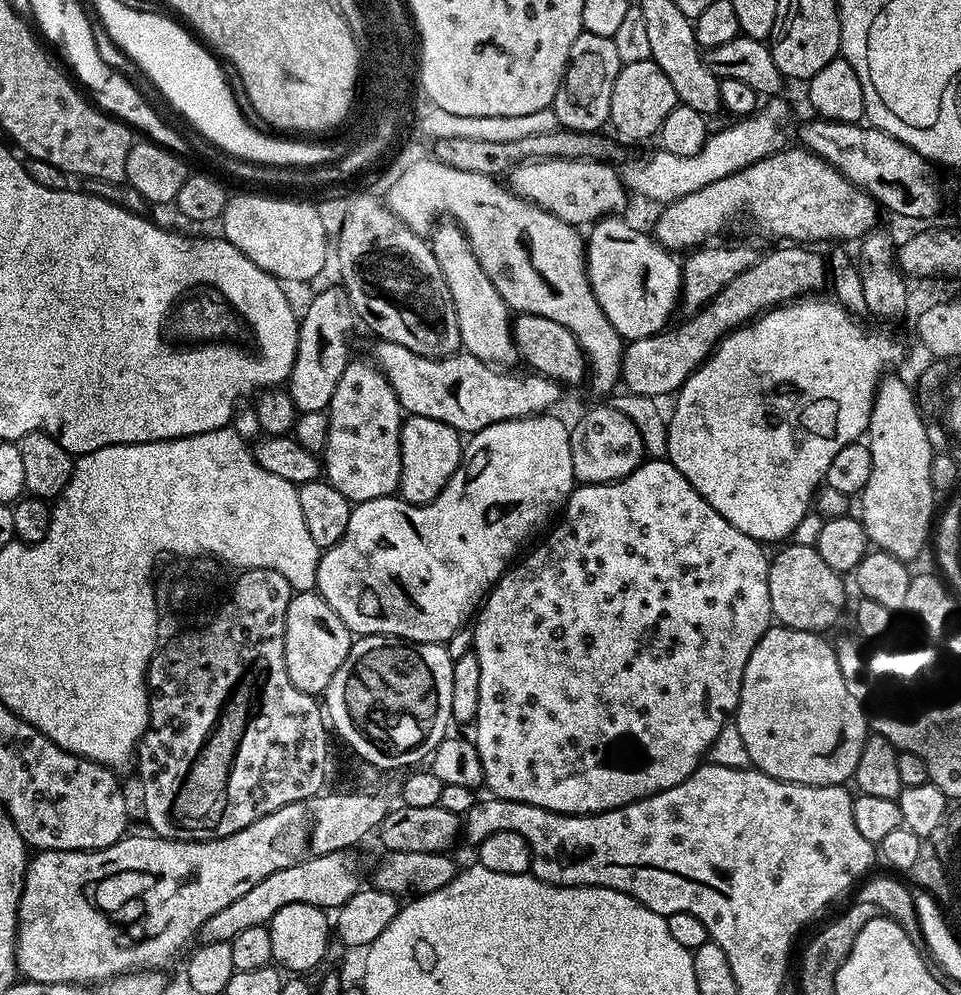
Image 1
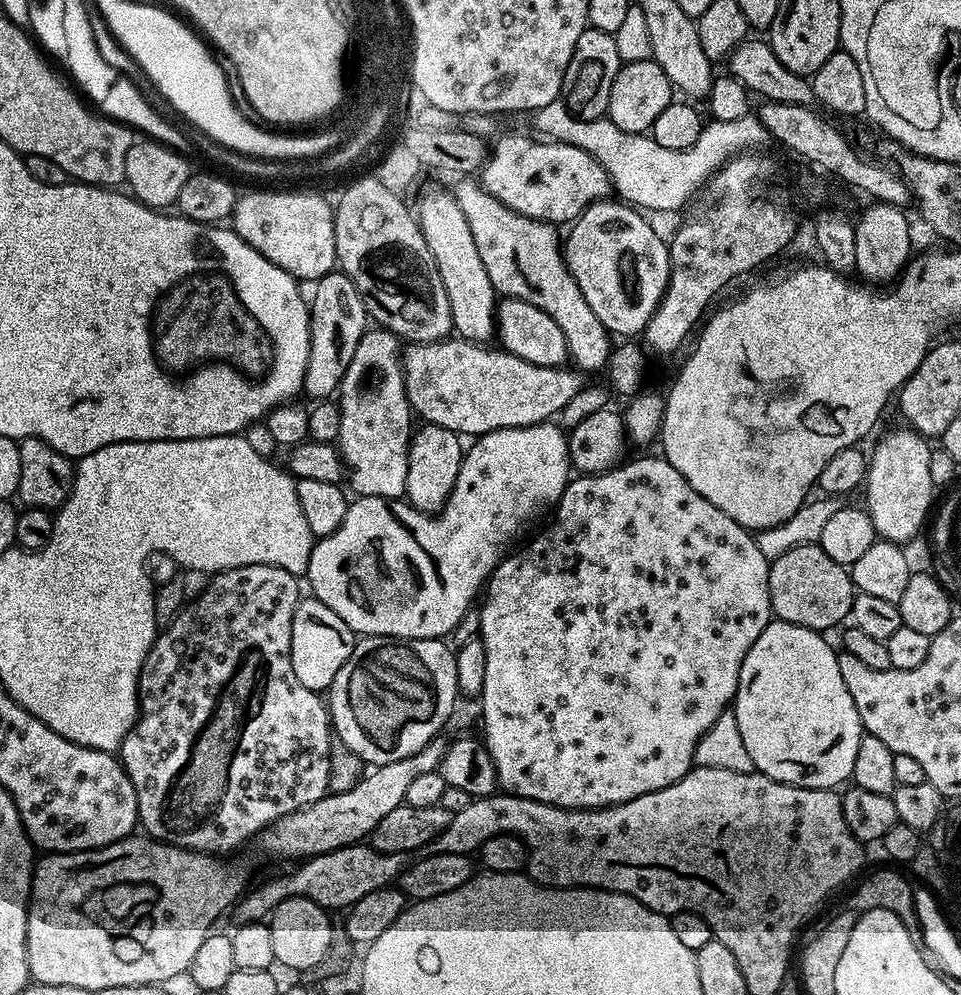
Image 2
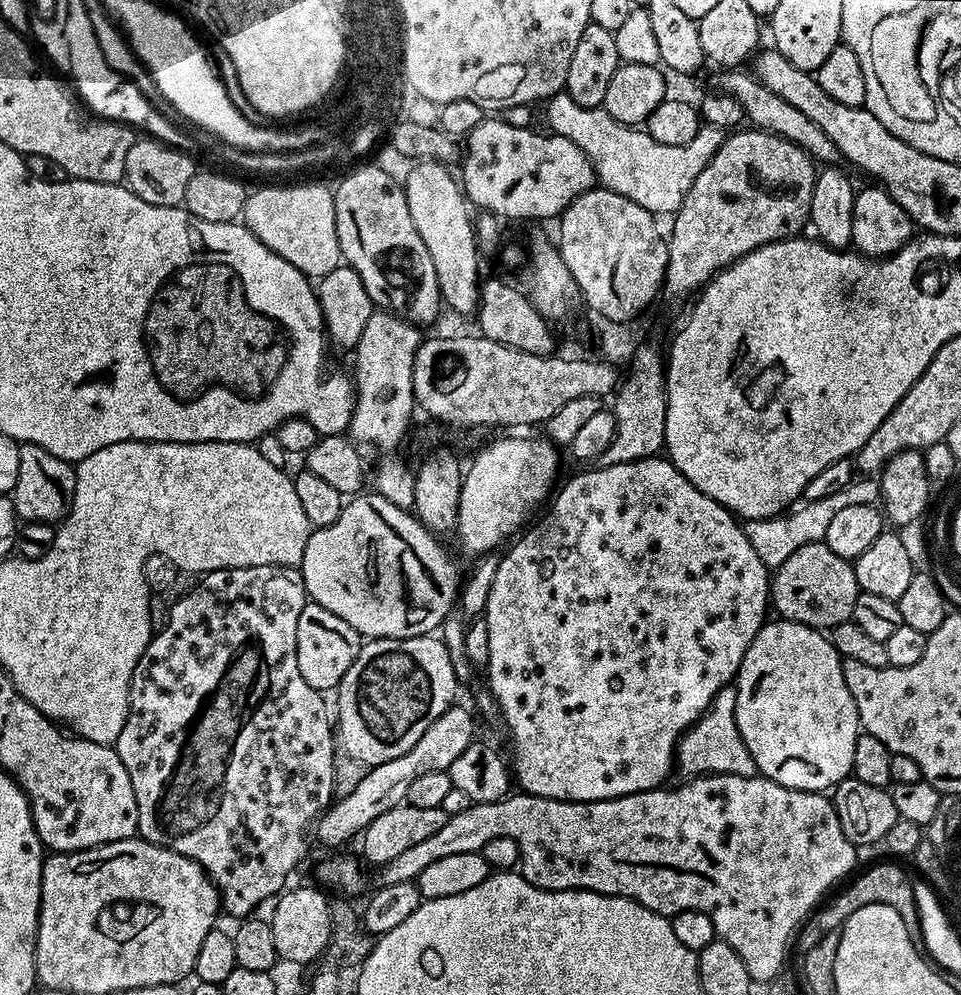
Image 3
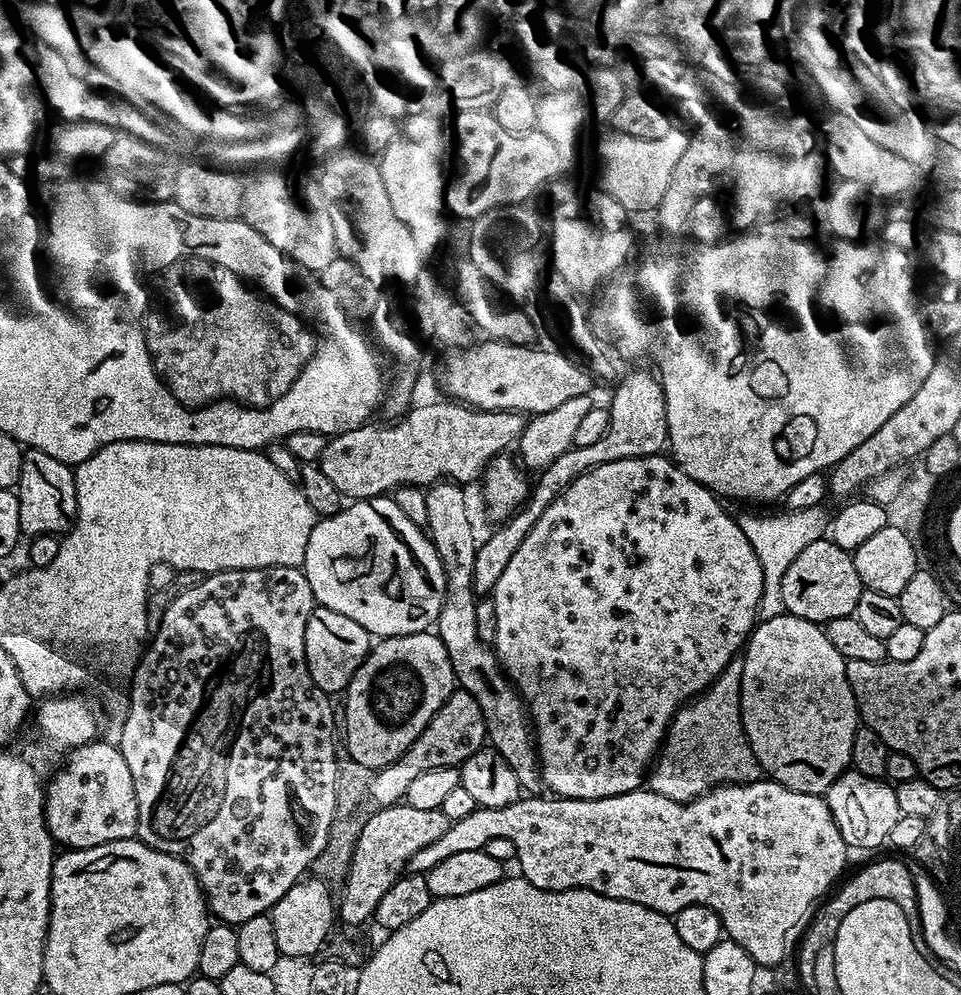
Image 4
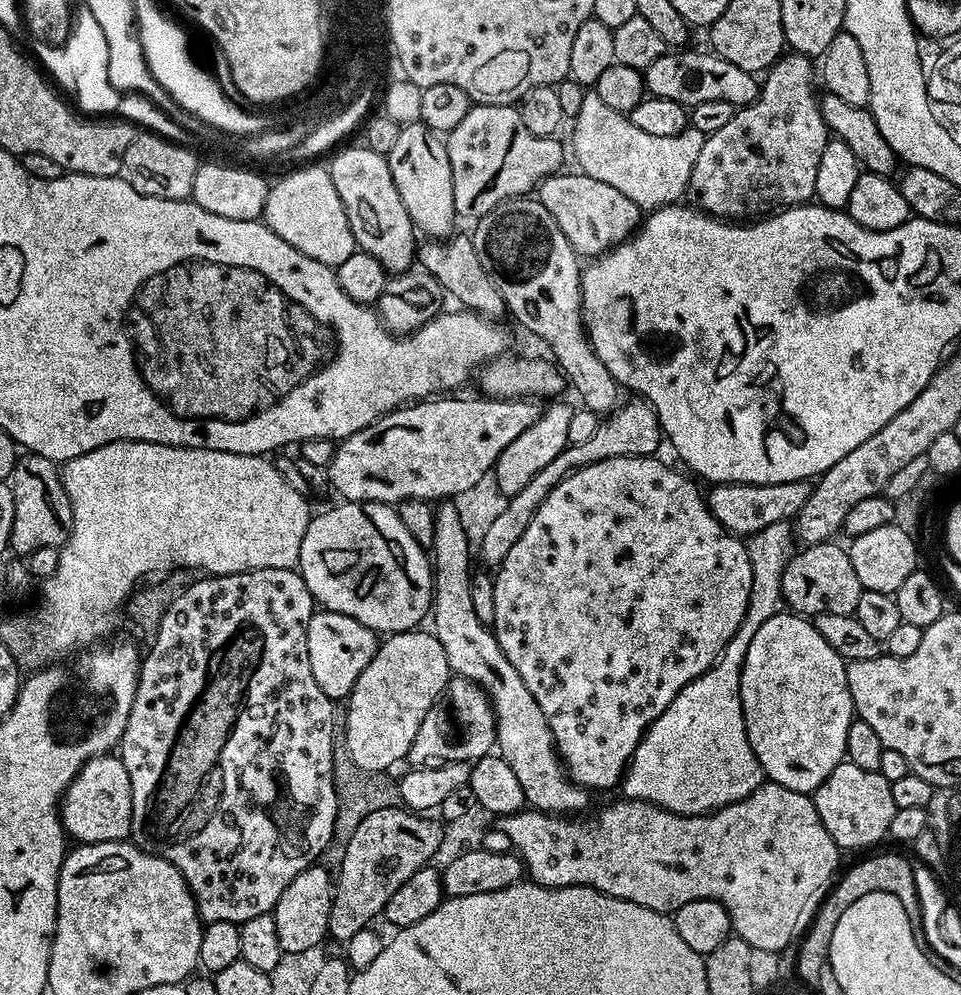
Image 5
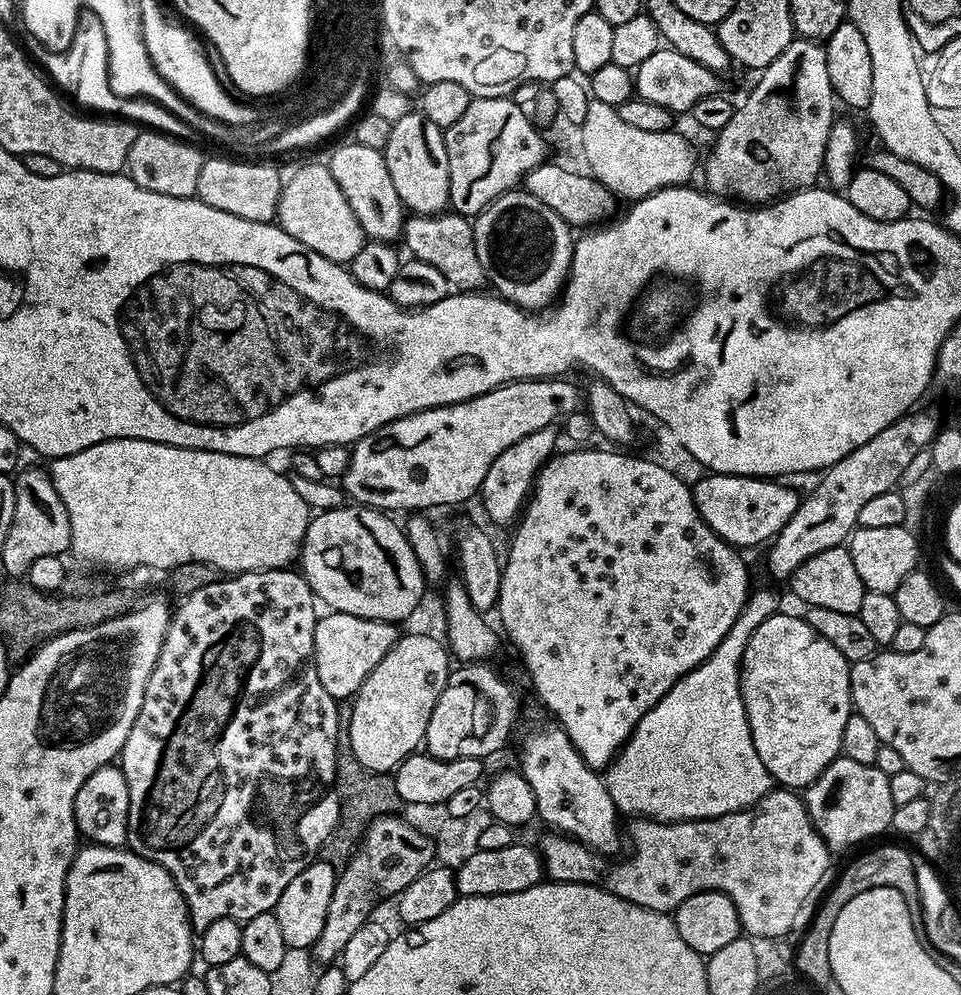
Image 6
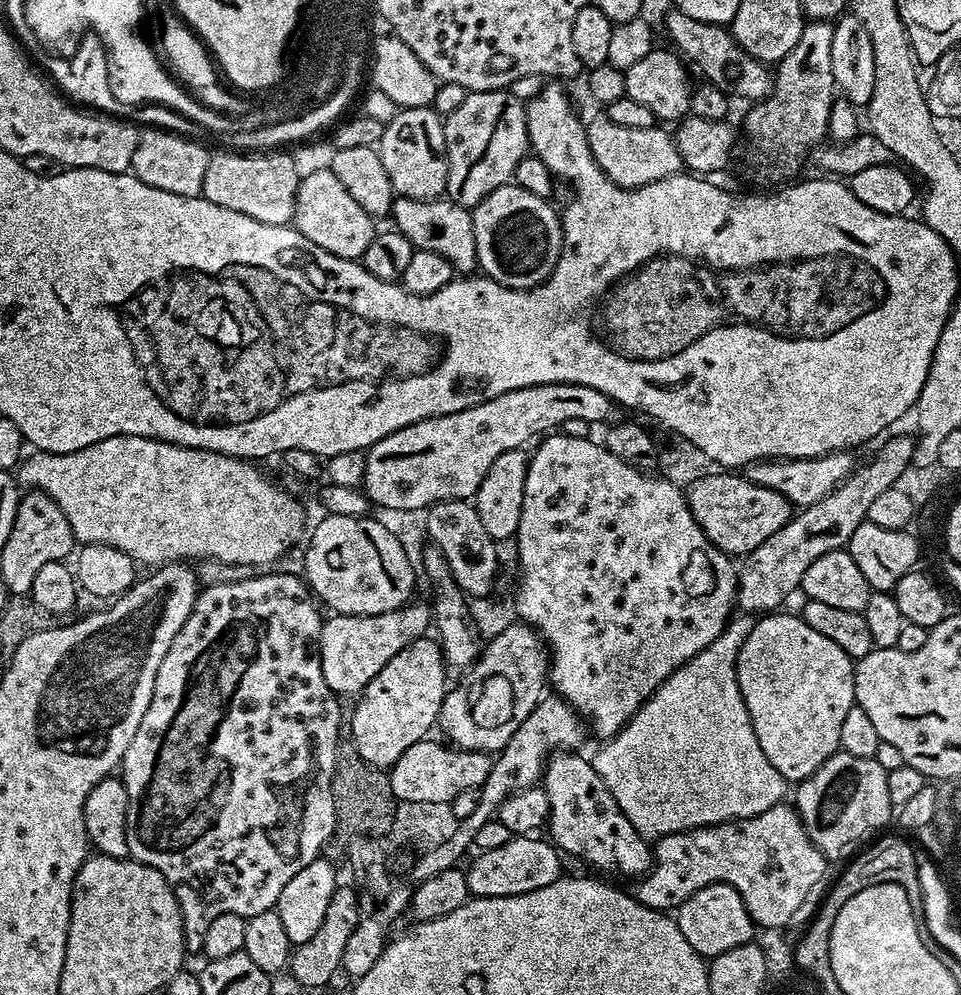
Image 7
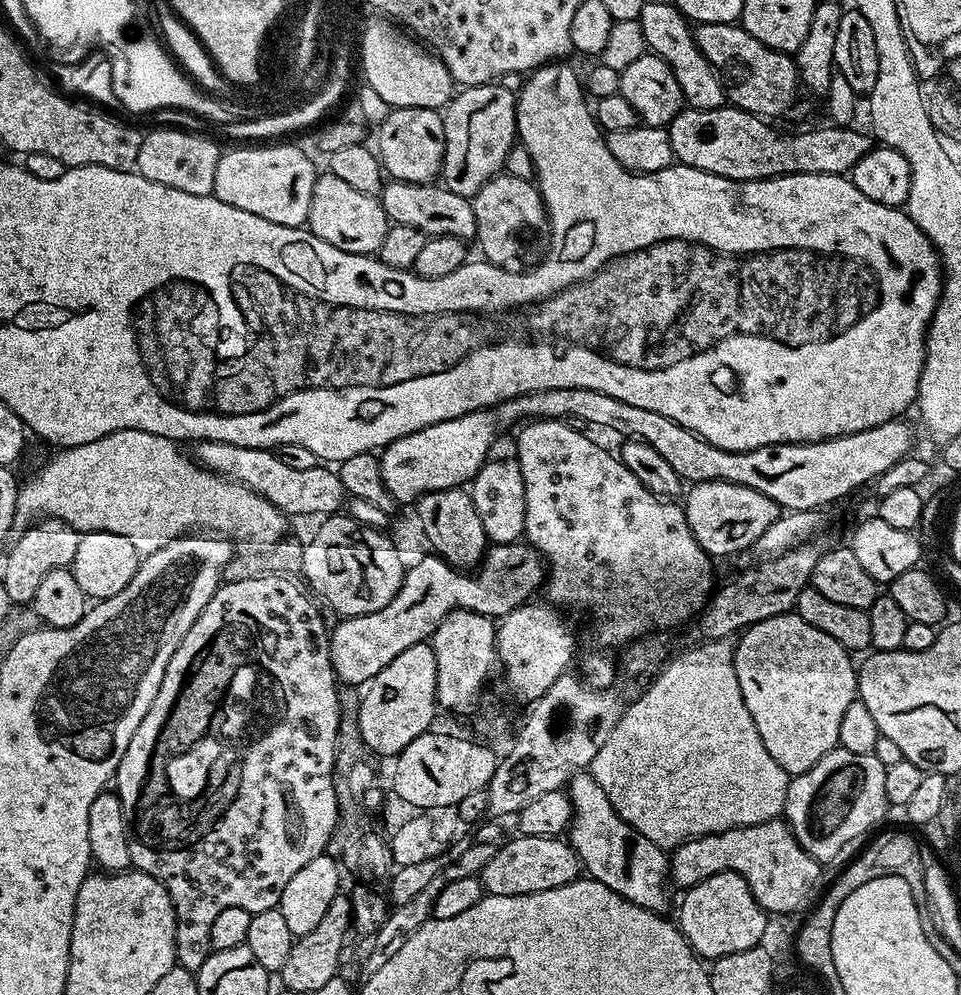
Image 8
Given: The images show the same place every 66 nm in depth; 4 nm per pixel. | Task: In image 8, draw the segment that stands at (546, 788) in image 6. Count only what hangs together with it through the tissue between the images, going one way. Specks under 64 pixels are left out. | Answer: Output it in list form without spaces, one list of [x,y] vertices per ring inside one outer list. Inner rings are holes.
[[[587,771],[576,773],[568,781],[566,795],[572,804],[572,823],[568,825],[566,839],[576,851],[581,869],[591,879],[602,882],[602,886],[610,886],[614,894],[651,912],[663,913],[668,904],[669,853],[628,825],[610,806],[606,790]]]

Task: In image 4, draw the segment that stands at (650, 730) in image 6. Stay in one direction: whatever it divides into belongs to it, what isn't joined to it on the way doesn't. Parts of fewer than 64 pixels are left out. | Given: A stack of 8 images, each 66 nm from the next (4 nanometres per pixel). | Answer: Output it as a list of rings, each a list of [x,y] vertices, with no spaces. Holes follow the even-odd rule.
[[[810,506],[806,510],[783,510],[772,512],[769,516],[739,517],[742,534],[746,534],[746,542],[754,546],[754,554],[758,554],[758,566],[762,566],[762,598],[758,598],[757,621],[769,620],[785,615],[782,602],[782,574],[790,570],[790,562],[810,546],[810,542],[825,539],[830,528],[830,512],[827,507]],[[743,659],[732,660],[710,687],[676,713],[646,777],[651,791],[684,804],[721,784],[749,784],[761,779],[762,769],[744,733],[740,713],[743,669]]]

